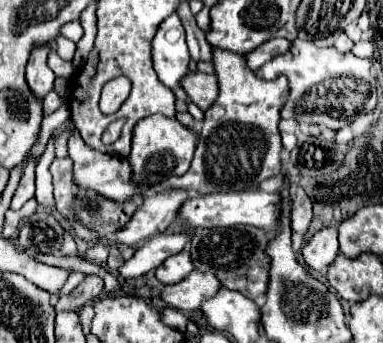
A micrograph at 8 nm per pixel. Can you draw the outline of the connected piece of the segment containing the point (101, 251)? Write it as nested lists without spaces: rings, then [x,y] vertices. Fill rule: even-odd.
[[[95,244],[86,252],[85,258],[95,265],[103,265],[107,262],[108,248],[103,244]]]

